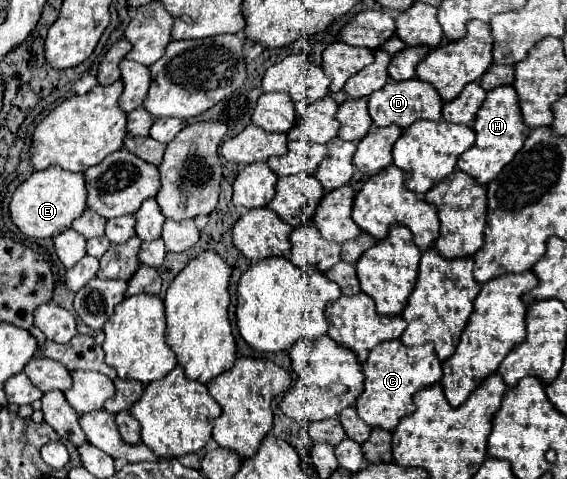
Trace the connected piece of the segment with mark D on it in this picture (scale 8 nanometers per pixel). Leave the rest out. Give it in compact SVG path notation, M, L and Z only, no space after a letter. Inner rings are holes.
M413 78L413 80L405 80L405 82L389 80L381 90L377 90L377 94L369 96L367 106L369 106L369 116L371 116L375 126L397 124L401 128L409 128L417 120L439 122L443 100L441 100L441 96L437 94L437 90L433 86L421 82L419 78Z

